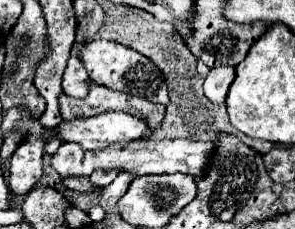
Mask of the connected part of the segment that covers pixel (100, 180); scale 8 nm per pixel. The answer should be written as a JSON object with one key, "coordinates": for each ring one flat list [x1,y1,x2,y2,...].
{"coordinates":[[94,171,92,175,90,175,90,183,94,185,94,187,106,187,112,179,116,179,116,171,108,171,108,173,104,173,104,171]]}

